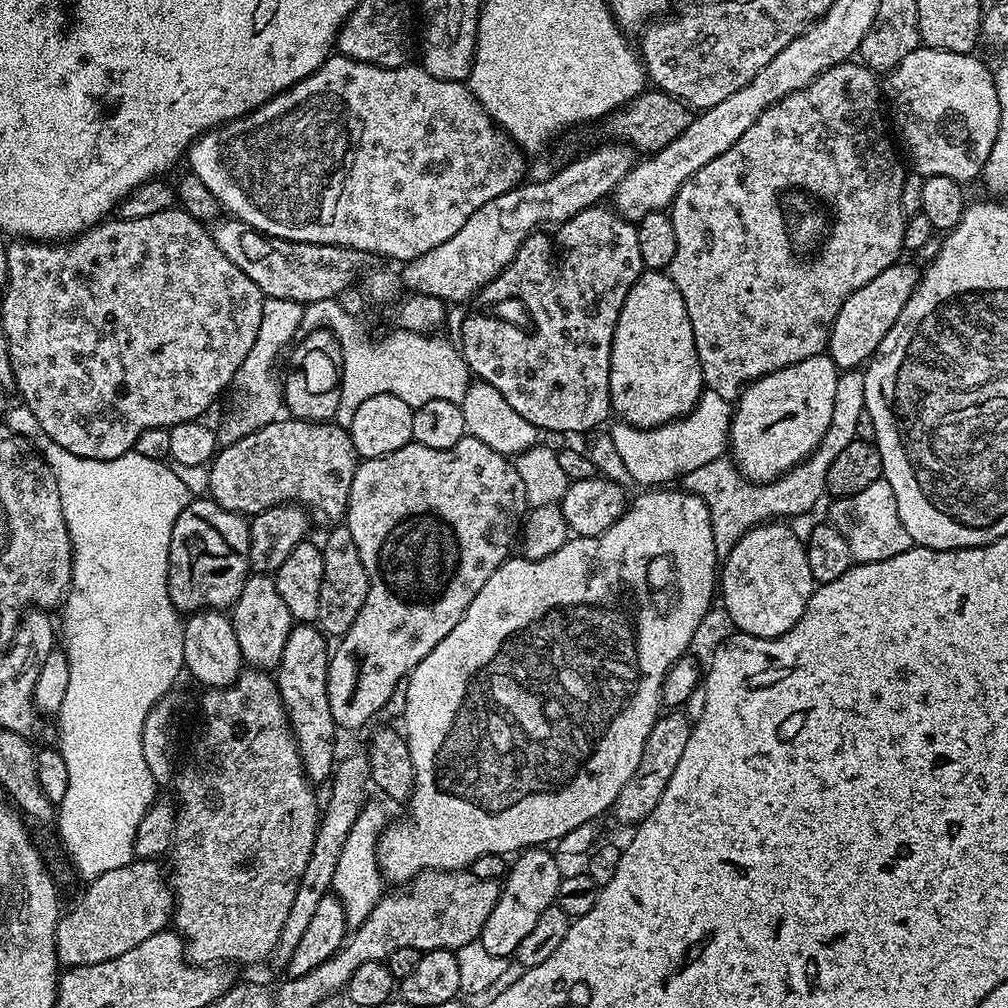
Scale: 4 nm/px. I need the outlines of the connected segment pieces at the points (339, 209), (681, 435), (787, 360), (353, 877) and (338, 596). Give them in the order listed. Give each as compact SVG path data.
M339 54L329 55L324 63L318 66L318 70L314 70L306 78L302 78L293 88L289 88L286 92L280 92L272 100L267 100L261 108L256 108L252 113L243 117L243 119L229 120L227 124L210 132L205 132L203 136L199 136L186 153L186 164L190 167L191 175L197 176L206 186L206 190L210 190L210 194L215 196L221 207L228 211L233 217L242 222L246 222L251 228L256 228L260 232L265 232L267 236L277 236L278 238L286 238L294 242L302 242L303 244L333 244L334 246L342 246L343 248L353 248L365 254L378 252L382 256L390 256L399 262L407 262L418 258L422 254L426 254L428 250L434 250L434 246L442 246L442 242L446 242L446 238L458 234L458 230L462 230L462 226L466 226L466 222L470 218L470 214L474 214L474 210L478 210L478 206L486 206L486 202L490 202L494 198L498 198L502 194L506 194L512 188L517 187L525 179L524 176L524 159L525 153L514 143L511 136L499 127L491 114L476 101L476 95L467 83L458 80L447 80L440 78L428 72L419 63L409 62L398 66L397 68L384 68L380 64L367 64L362 60L351 60L348 56Z
M705 390L701 392L696 407L679 420L656 428L635 428L633 424L616 422L610 435L629 477L633 476L638 483L644 484L640 486L664 486L672 482L668 480L679 481L690 470L725 455L730 444L733 411L733 405L728 405L722 393Z
M845 62L828 68L821 76L815 76L805 88L799 88L777 104L771 104L757 118L754 126L750 126L750 130L746 130L746 134L742 134L742 138L738 138L738 142L726 150L726 154L718 154L714 162L706 162L702 170L695 172L680 187L680 192L670 205L674 238L678 238L678 250L674 250L670 275L686 302L701 361L709 369L712 367L714 371L721 372L728 380L761 380L763 376L769 376L771 372L782 370L794 362L821 355L828 347L828 335L832 333L832 323L842 302L846 302L854 290L866 286L870 278L882 274L886 266L897 263L901 259L900 252L905 251L906 214L900 205L906 190L904 168L891 142L884 137L886 116L880 113L880 84L876 80L879 80L877 73L867 68L863 62Z
M367 801L354 822L346 843L342 848L336 870L334 870L331 891L339 897L345 906L345 923L352 928L357 928L365 918L371 914L379 898L383 895L384 882L379 870L377 849L379 837L387 827L388 818L383 806L378 802Z
M347 526L336 527L340 528L334 529L325 540L322 540L324 585L318 598L319 627L332 638L343 637L354 618L358 618L358 610L362 610L362 602L366 602L368 593L366 566L362 564L362 554L354 544L354 534L350 534Z

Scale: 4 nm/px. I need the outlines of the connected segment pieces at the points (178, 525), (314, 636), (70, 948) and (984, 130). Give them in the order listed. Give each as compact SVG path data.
M189 499L182 514L178 514L178 522L174 522L170 538L168 589L172 605L181 614L231 609L250 575L250 561L242 551L241 540L250 531L249 521L228 512L217 500L203 499Z
M293 623L282 650L282 658L274 675L280 694L288 710L288 722L292 726L300 760L304 763L304 775L319 782L333 775L338 729L334 714L330 714L328 697L328 661L330 659L329 637L315 623Z
M133 859L118 870L106 870L91 881L72 909L57 922L56 956L69 969L90 966L124 954L138 942L165 931L174 916L174 893L155 859Z
M923 46L915 48L910 54L906 54L906 58L902 58L902 62L898 65L898 67L893 68L890 75L887 77L888 84L892 87L892 116L890 112L890 124L896 127L896 132L900 135L900 140L904 143L904 148L908 151L908 156L912 159L912 164L914 167L920 171L919 175L921 177L925 176L949 176L950 178L954 178L955 180L961 182L969 182L968 180L972 180L981 175L984 171L984 163L986 162L986 158L990 154L990 150L994 146L994 138L996 137L996 122L998 119L998 109L996 107L996 77L994 75L993 69L991 67L987 68L986 65L983 64L982 61L979 60L979 55L969 54L967 52L943 52L942 50L938 50L937 48L925 48Z

